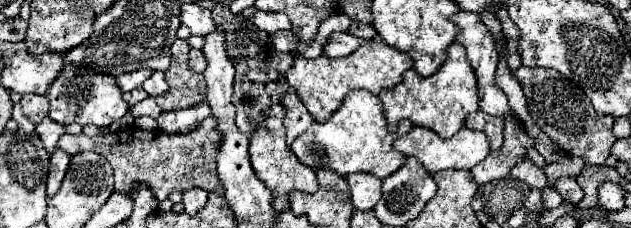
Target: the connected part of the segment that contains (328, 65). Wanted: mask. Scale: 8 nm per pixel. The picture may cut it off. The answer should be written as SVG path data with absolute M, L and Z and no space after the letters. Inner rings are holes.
M370 40L362 44L354 54L338 60L330 60L326 56L320 56L316 60L308 60L302 56L294 58L294 64L290 72L286 72L286 82L292 86L306 106L306 110L312 114L316 122L328 120L334 110L342 104L344 96L354 88L364 88L368 92L380 92L384 88L392 88L398 82L402 82L404 70L412 68L412 58L408 54L402 54L396 48L390 48L382 40Z

